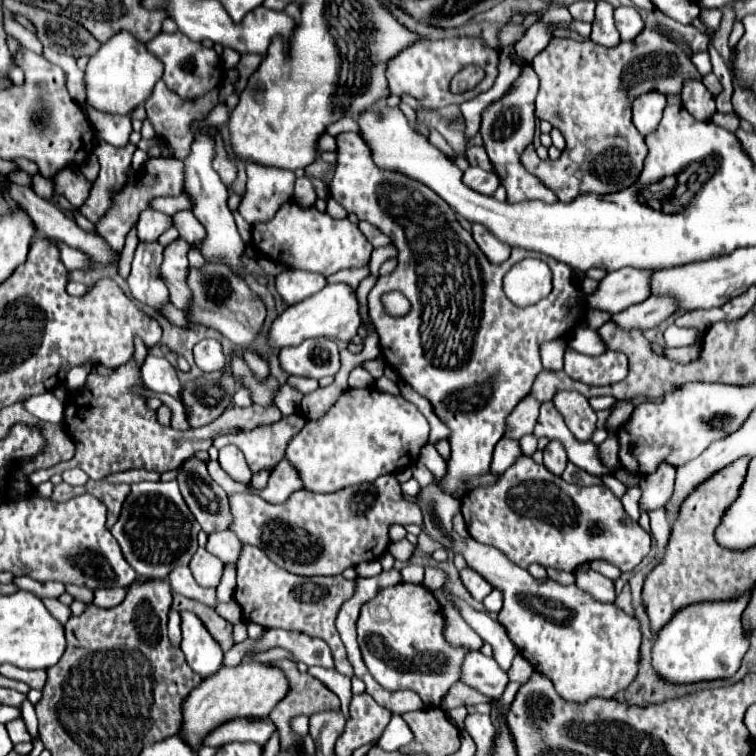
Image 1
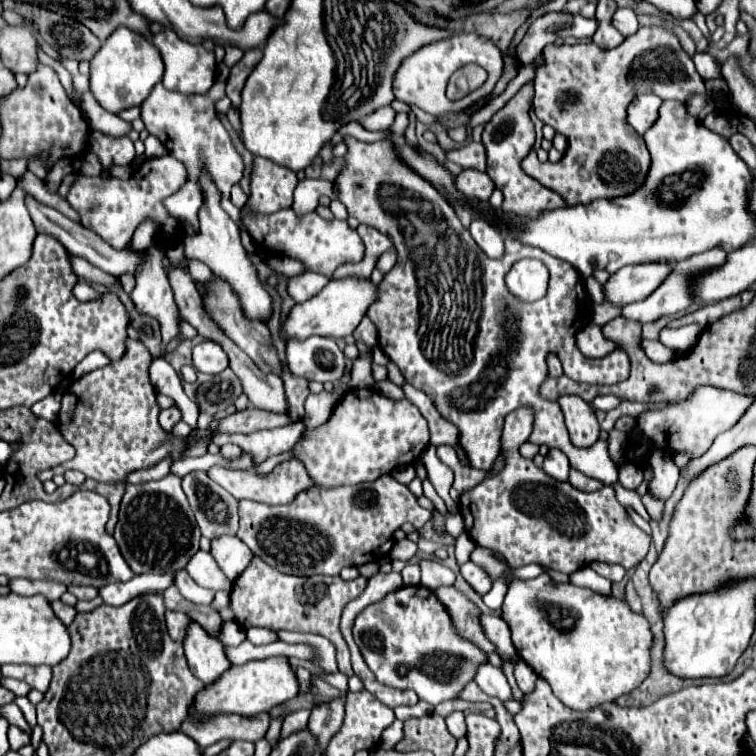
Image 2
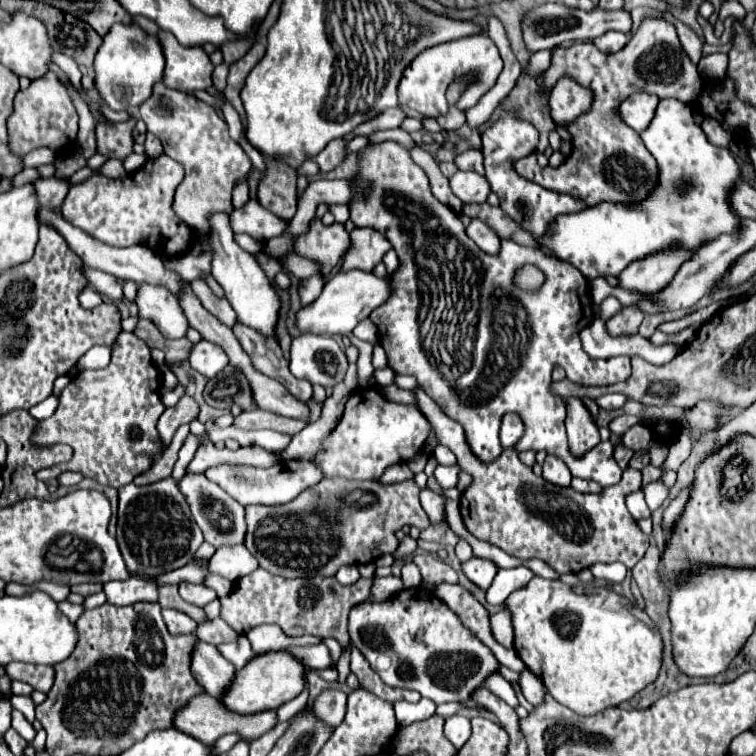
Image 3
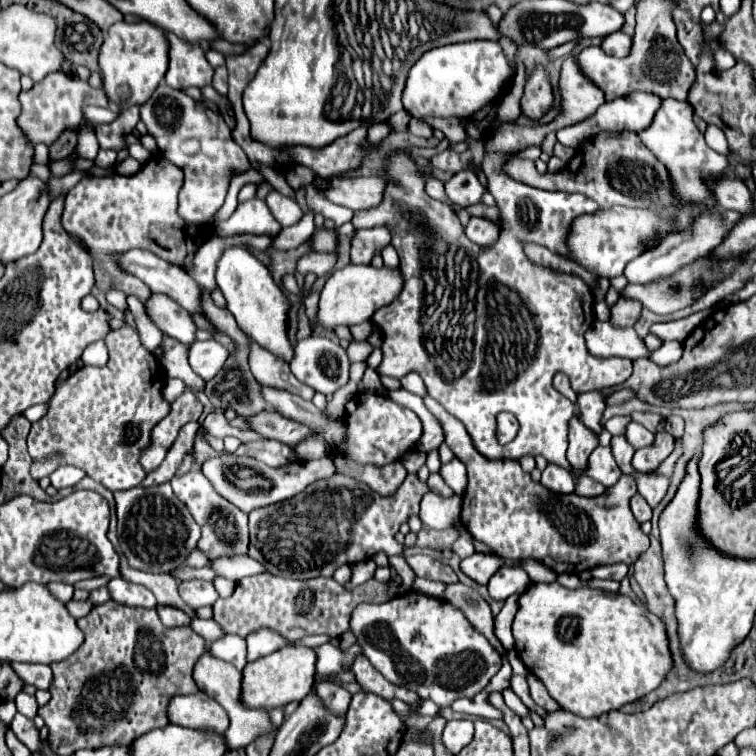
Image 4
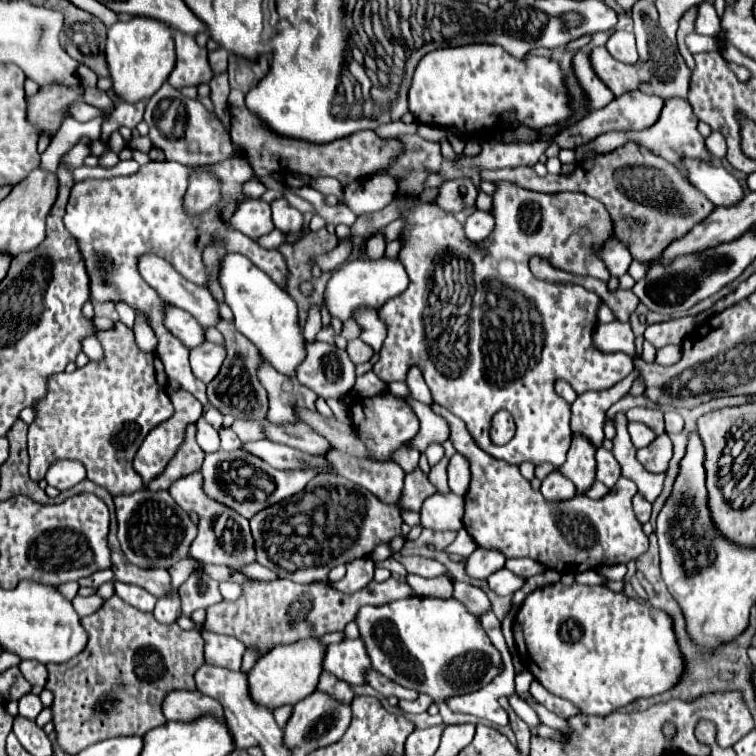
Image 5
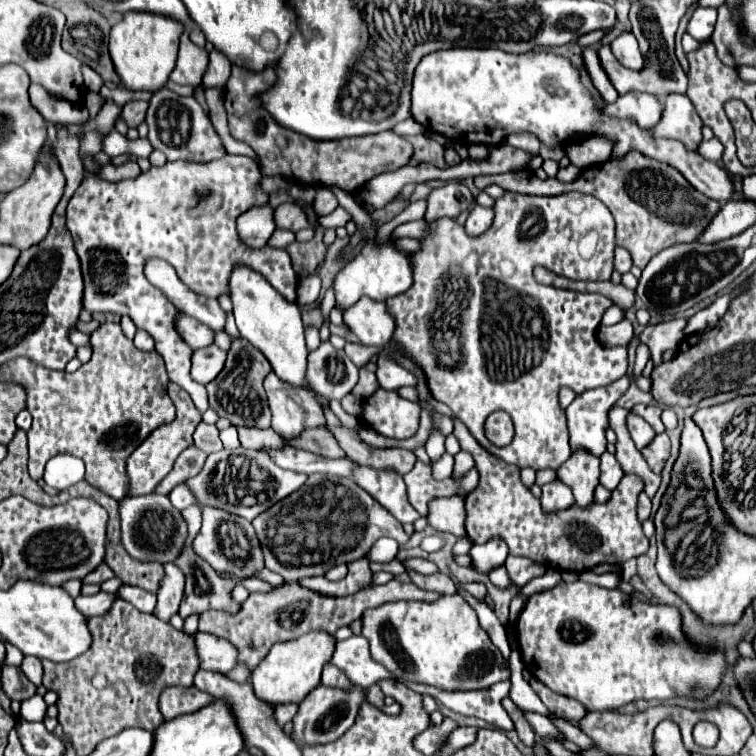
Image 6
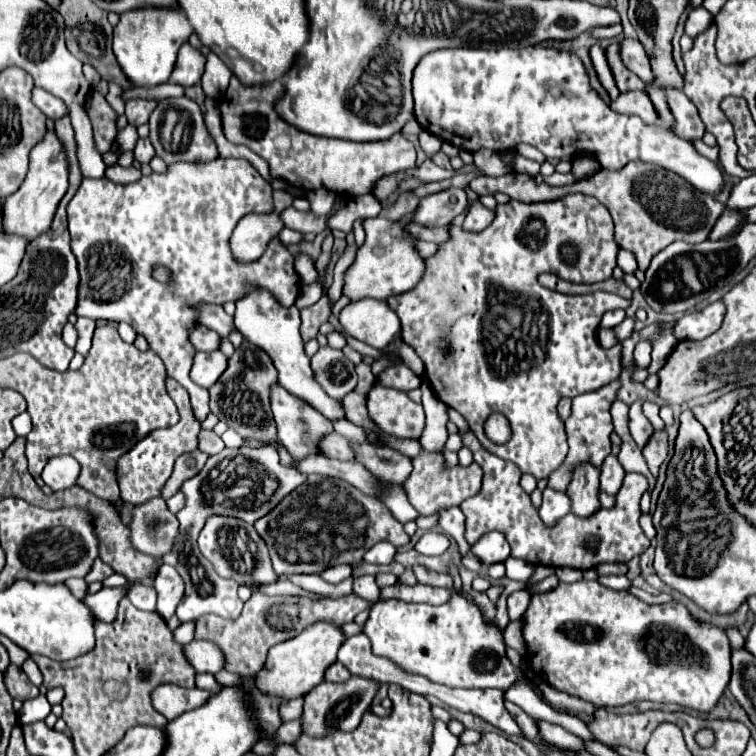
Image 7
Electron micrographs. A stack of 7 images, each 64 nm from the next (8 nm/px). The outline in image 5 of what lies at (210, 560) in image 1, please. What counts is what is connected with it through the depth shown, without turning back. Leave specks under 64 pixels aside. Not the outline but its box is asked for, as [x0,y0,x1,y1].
[220,582,242,600]

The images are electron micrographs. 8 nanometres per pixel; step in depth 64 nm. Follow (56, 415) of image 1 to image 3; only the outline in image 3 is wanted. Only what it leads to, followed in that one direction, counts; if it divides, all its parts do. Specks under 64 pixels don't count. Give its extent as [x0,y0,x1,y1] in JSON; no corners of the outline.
[28,396,56,420]

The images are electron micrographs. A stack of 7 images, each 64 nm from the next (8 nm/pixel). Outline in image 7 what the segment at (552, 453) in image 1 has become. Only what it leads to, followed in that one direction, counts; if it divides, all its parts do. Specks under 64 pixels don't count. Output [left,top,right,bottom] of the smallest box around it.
[540,488,570,528]

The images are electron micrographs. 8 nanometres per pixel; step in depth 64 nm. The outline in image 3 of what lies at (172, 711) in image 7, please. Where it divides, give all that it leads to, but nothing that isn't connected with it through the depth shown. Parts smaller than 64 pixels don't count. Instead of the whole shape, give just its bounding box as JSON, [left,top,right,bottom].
[174,692,278,744]

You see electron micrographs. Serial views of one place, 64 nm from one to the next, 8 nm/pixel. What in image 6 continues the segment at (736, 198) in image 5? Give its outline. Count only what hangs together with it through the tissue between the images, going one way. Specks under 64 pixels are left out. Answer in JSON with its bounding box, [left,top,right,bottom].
[412,48,734,204]

